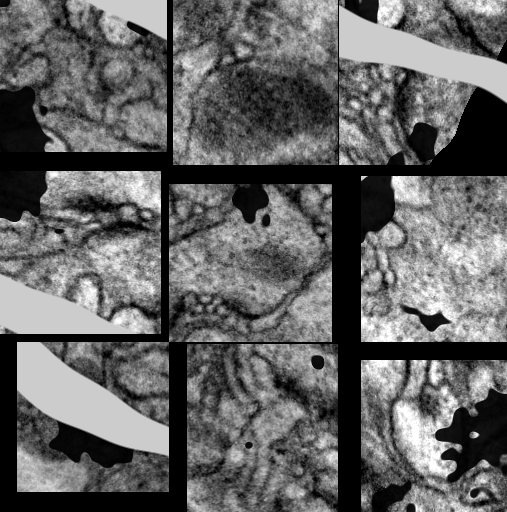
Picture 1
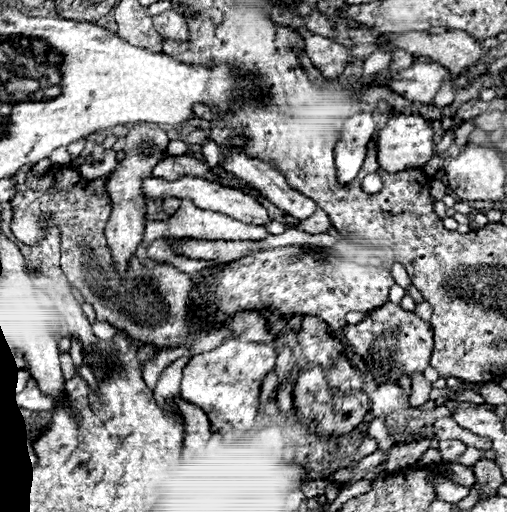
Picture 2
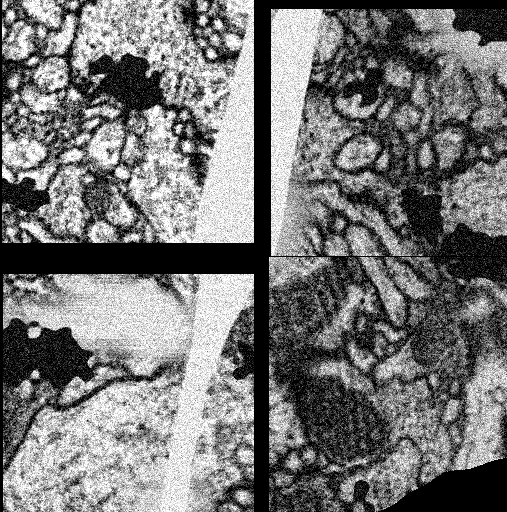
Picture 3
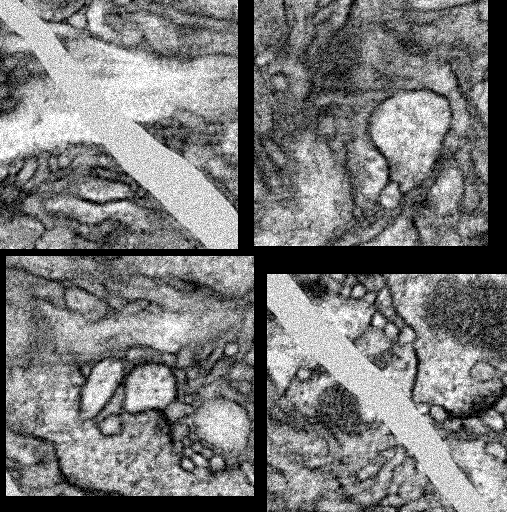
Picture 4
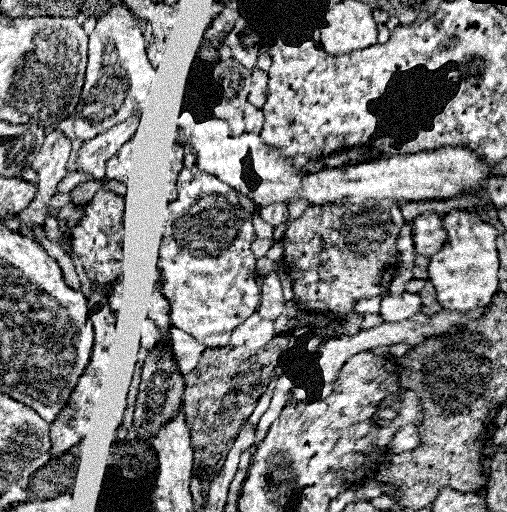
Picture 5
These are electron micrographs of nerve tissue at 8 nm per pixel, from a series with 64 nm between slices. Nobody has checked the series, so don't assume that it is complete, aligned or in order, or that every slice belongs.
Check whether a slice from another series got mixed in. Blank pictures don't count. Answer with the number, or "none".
5

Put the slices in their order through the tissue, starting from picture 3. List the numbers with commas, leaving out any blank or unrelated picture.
3, 1, 2, 4

